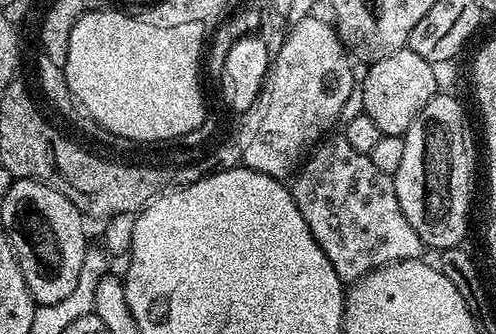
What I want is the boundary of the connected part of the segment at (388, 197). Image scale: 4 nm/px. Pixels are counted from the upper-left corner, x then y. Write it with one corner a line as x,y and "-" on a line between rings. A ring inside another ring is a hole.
342,135
328,140
321,140
307,154
290,188
302,219
306,219
318,247
330,259
340,280
355,283
383,265
417,260
426,246
418,231
410,227
406,215
402,215
395,180
378,171
369,154
354,151

